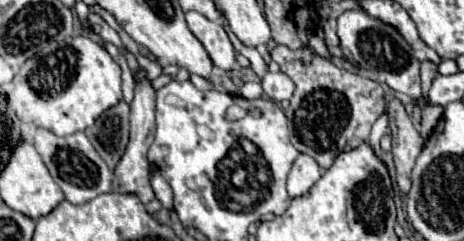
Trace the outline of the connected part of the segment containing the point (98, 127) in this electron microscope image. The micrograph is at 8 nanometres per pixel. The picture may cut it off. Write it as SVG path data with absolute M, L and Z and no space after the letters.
M121 101L111 107L103 117L99 117L99 121L95 121L93 127L87 127L85 133L107 167L115 169L129 141L129 105Z

